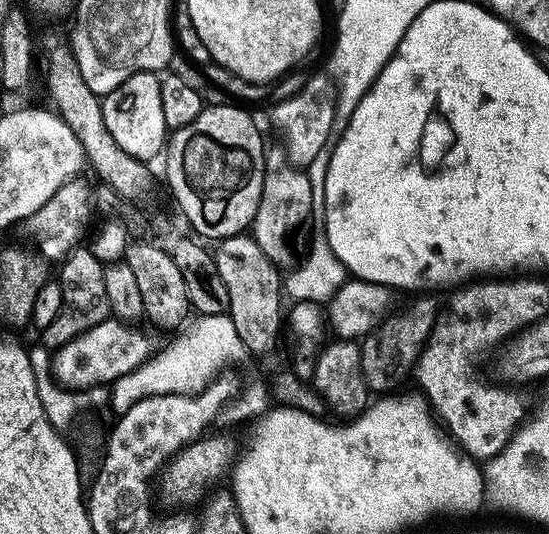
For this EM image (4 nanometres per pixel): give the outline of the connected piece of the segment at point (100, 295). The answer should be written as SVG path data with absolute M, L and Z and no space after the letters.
M75 248L66 254L60 263L61 291L63 292L63 306L59 316L50 326L40 331L40 341L46 347L58 348L68 344L73 338L79 337L85 331L97 326L101 321L110 317L109 301L107 300L107 287L103 284L103 263L93 255L89 248Z

